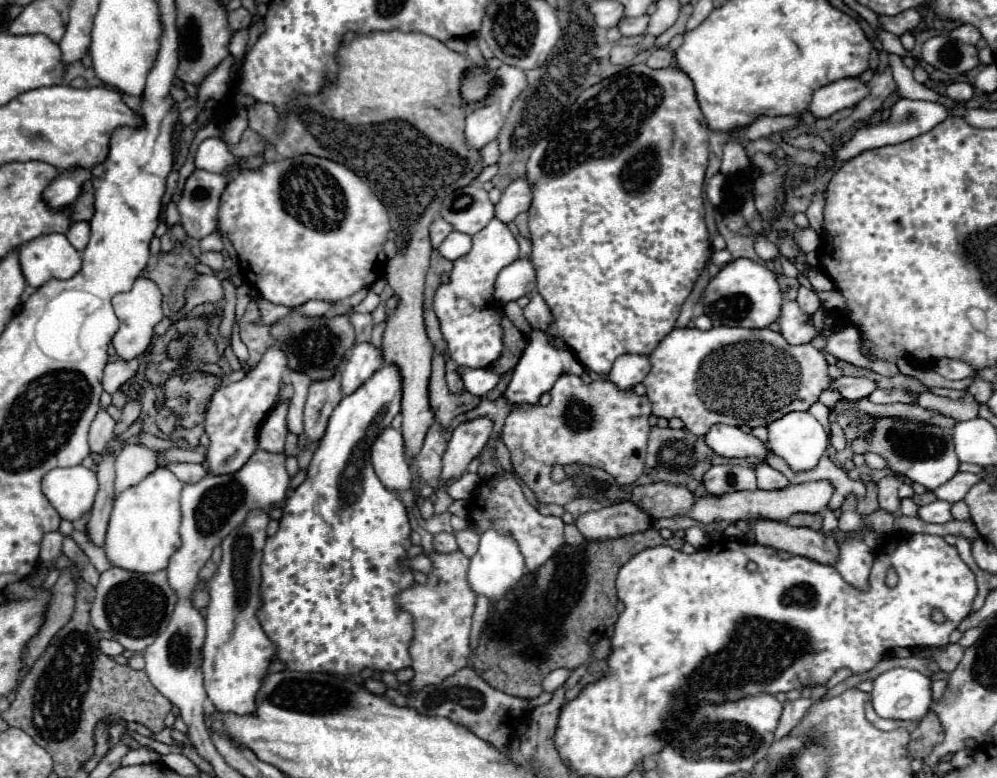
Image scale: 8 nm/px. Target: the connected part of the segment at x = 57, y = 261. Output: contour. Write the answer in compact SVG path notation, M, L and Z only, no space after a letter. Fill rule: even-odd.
M41 234L25 242L21 248L17 248L17 254L25 282L33 288L39 288L41 284L45 284L45 280L51 278L59 278L59 280L73 278L81 270L81 254L69 244L65 234Z

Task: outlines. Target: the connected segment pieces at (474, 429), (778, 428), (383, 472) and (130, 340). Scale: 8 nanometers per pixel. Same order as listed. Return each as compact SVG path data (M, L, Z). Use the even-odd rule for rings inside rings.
M487 416L467 420L453 430L451 440L447 442L447 448L443 452L443 488L451 484L449 478L459 478L465 472L467 464L485 448L491 430L493 420Z
M789 412L783 418L771 422L767 428L769 428L769 442L767 442L769 448L797 472L815 468L819 458L825 454L829 434L809 412Z
M387 426L371 444L371 464L375 474L389 490L407 490L413 484L413 474L403 452L403 436Z
M139 276L137 282L133 284L133 288L129 292L123 292L123 294L117 294L113 298L113 308L115 308L115 314L121 322L117 334L113 336L113 346L117 350L117 356L123 358L123 360L131 360L131 358L137 358L139 354L145 352L145 348L149 346L151 342L151 336L153 336L153 328L163 320L163 308L161 308L161 292L159 292L159 286L145 278L145 276Z

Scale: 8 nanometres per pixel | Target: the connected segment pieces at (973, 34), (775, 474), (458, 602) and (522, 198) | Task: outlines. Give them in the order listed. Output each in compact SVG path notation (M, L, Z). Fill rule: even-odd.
M963 24L963 26L957 26L953 32L951 32L953 38L965 42L965 44L977 44L977 40L981 38L981 34L977 32L977 28L969 26L969 24Z
M765 462L757 464L755 470L757 470L757 482L759 482L761 490L781 490L781 488L789 486L789 480L779 470L771 468Z
M431 552L429 558L431 572L427 574L427 582L415 582L395 596L399 608L413 616L413 640L409 646L409 654L413 660L411 668L415 670L415 676L411 680L413 690L427 684L439 684L441 680L445 680L445 676L451 676L453 672L467 666L471 616L477 600L475 592L467 582L469 558L463 552Z
M525 176L513 180L501 194L499 204L495 206L495 216L503 222L509 224L517 214L529 210L531 206L531 184Z

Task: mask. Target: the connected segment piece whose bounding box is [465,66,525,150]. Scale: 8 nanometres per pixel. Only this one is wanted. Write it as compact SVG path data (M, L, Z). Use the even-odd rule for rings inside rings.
M501 66L495 80L499 80L499 86L465 118L465 142L473 150L481 150L497 138L513 100L525 88L525 72L513 66Z

